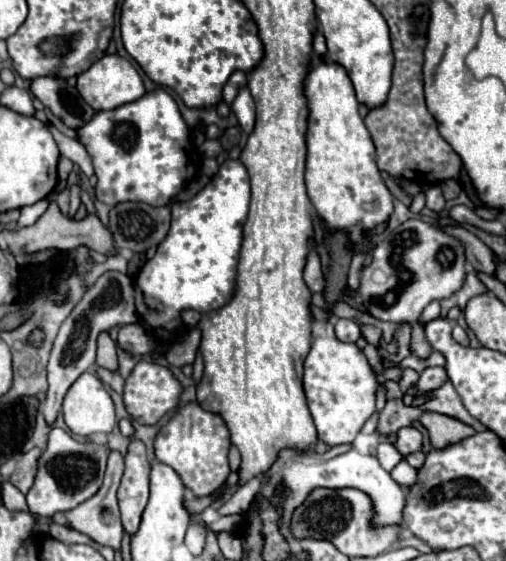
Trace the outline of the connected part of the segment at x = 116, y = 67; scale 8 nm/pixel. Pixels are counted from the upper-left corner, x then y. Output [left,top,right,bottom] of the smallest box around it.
[77,55,145,111]

